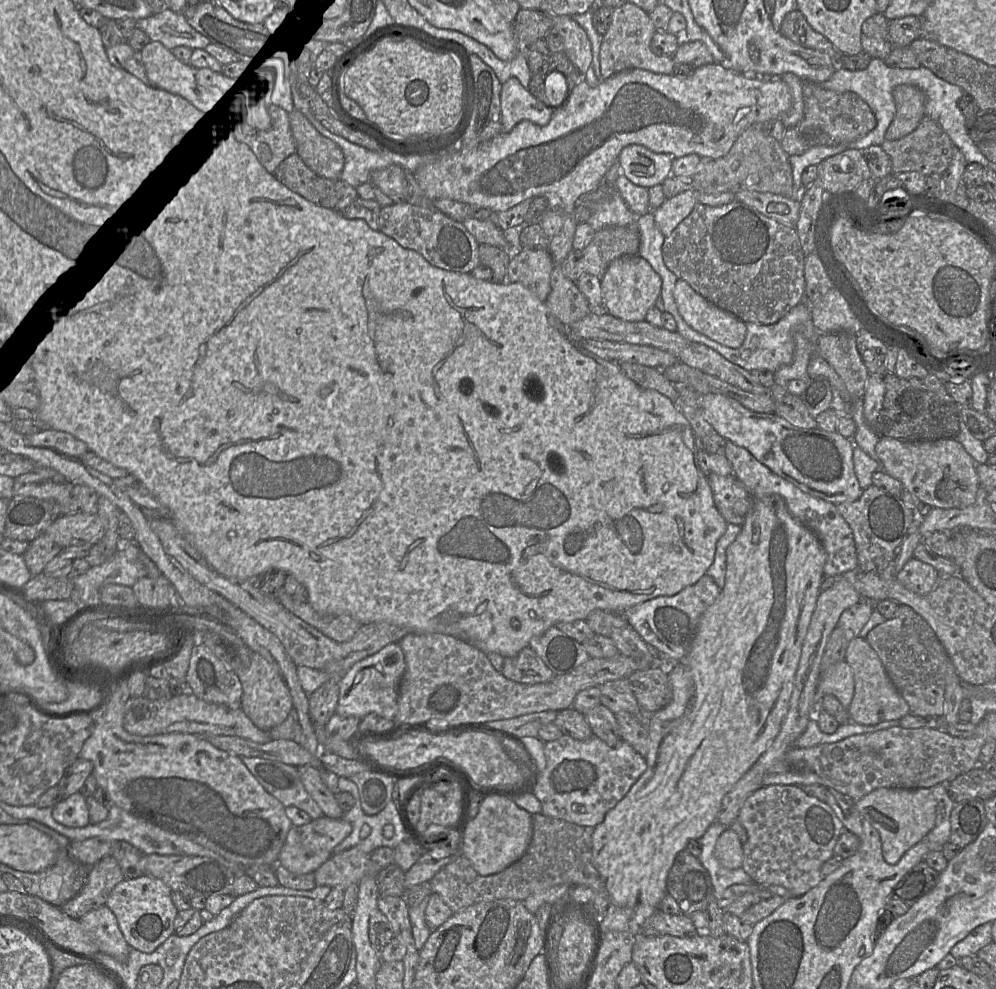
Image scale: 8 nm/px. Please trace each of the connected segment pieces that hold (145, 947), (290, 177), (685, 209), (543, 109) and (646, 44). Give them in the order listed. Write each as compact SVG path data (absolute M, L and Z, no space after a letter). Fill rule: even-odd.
M149 875L123 879L112 889L105 905L114 913L130 948L151 953L174 933L174 920L178 910L172 903L171 892L162 880Z
M296 152L285 158L273 175L306 200L324 208L334 209L336 180L316 174Z
M686 190L668 198L653 210L655 224L667 237L692 212L697 203L695 190Z
M516 77L502 84L500 106L503 133L510 132L522 120L545 126L554 113L554 108L537 99Z
M626 2L613 9L610 27L603 36L600 47L600 69L602 79L608 79L629 69L643 69L658 74L673 74L672 57L655 55L650 49L651 39L656 29L647 12Z

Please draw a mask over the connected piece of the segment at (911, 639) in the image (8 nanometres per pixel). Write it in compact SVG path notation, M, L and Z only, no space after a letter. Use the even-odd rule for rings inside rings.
M899 604L895 616L875 626L866 637L889 678L917 716L944 714L946 675L955 671L944 647L929 624L911 607Z

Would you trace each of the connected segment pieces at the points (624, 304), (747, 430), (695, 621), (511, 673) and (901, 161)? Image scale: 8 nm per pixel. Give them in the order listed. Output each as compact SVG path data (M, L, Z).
M639 254L617 258L608 266L601 279L604 309L610 315L625 321L643 321L648 310L655 306L660 297L661 288L661 277Z
M697 393L704 419L725 440L747 449L759 462L803 492L838 505L857 500L863 489L854 471L854 442L837 431L802 429L775 413L759 413L718 393Z
M705 574L695 584L687 586L673 596L657 596L630 607L622 615L646 643L657 649L660 656L679 661L687 654L702 615L720 593L721 589L714 579Z
M528 646L515 656L504 657L501 674L521 684L544 683L555 676L535 651Z
M926 116L914 131L897 140L884 140L881 147L891 159L894 174L916 171L925 176L932 173L942 175L954 154L954 144L949 136L937 123Z

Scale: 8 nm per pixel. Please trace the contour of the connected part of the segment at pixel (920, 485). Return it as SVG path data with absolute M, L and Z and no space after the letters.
M881 437L875 446L884 471L901 481L904 490L933 508L966 508L976 501L980 487L976 462L956 438L934 441L904 441Z

